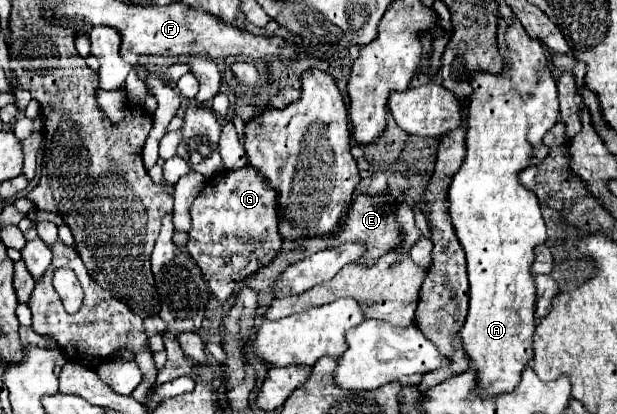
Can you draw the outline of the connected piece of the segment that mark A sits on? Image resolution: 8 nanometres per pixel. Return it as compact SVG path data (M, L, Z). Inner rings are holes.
M512 19L508 23L508 29L506 29L506 47L510 51L508 59L510 59L510 65L504 65L502 73L498 75L490 75L490 73L474 73L470 85L472 85L472 93L470 93L470 99L468 99L468 117L466 117L466 157L460 165L460 169L456 171L452 183L450 183L450 189L448 189L448 213L452 217L452 227L456 231L456 237L466 253L467 261L467 274L470 279L470 311L468 311L468 317L466 317L466 323L460 331L460 337L462 337L462 343L464 343L464 349L472 361L472 367L476 369L478 373L478 383L480 383L480 393L486 393L486 395L492 395L492 393L508 393L512 391L518 383L520 383L520 375L522 371L526 369L528 365L528 359L534 355L534 329L536 329L536 321L534 321L534 279L532 279L532 273L530 273L530 267L534 263L534 247L536 245L542 245L546 241L546 225L544 225L544 219L542 219L542 213L540 213L540 205L538 205L538 199L534 193L530 193L528 189L524 189L518 181L518 171L526 169L532 165L534 157L540 157L540 155L548 155L548 147L542 143L542 137L554 127L554 123L558 121L558 97L556 97L556 81L548 69L548 55L544 51L544 47L530 39L528 33L522 29L520 21L518 19Z

